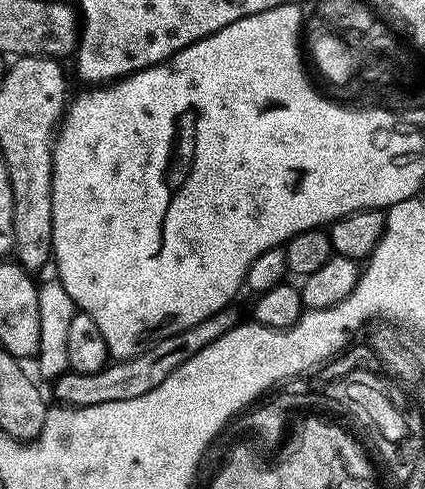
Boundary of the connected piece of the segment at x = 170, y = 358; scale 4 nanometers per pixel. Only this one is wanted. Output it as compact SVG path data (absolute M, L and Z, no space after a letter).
M231 308L218 311L210 318L181 331L180 334L170 335L166 339L157 340L149 350L142 355L128 360L117 360L107 364L104 370L96 373L76 373L68 370L66 374L53 380L54 395L63 407L83 407L84 405L104 404L106 401L131 400L143 396L160 385L169 373L175 371L189 357L210 345L212 341L222 336L227 329L234 327L238 321Z

